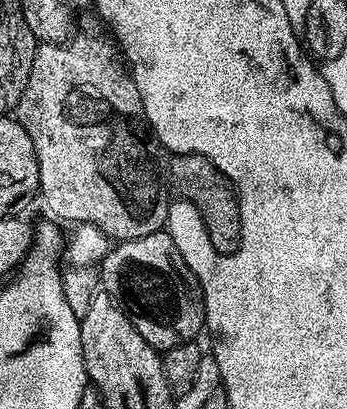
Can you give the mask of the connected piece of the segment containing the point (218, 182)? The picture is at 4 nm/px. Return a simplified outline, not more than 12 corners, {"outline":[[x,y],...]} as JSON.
{"outline":[[205,155],[166,162],[169,189],[201,215],[217,253],[243,238],[239,195]]}

